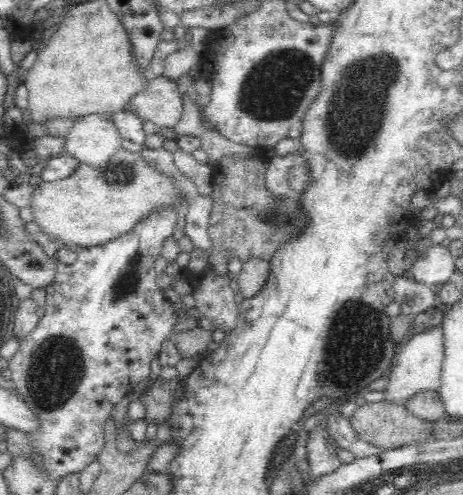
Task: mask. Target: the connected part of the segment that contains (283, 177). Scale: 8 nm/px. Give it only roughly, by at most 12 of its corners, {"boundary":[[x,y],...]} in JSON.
{"boundary":[[275,155],[267,160],[266,187],[275,198],[293,194],[288,170],[300,157]]}

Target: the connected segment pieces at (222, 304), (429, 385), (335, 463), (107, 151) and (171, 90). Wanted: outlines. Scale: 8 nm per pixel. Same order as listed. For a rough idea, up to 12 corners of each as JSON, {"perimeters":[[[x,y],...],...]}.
{"perimeters":[[[198,247],[187,265],[200,274],[195,306],[228,332],[238,322],[238,299],[226,275],[216,275]],[[440,325],[400,345],[384,401],[405,406],[439,390]],[[319,428],[306,443],[309,476],[316,479],[341,465],[337,448]],[[96,114],[78,118],[65,154],[98,167],[122,148],[114,123]],[[152,76],[129,105],[143,122],[174,129],[183,112],[174,80]]]}

